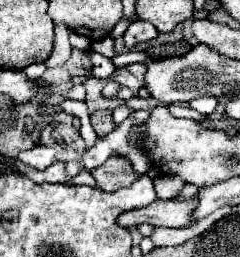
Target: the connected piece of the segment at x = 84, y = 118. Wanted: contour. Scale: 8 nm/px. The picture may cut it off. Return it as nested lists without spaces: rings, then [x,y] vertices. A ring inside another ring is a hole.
[[[63,101],[61,107],[63,107],[63,111],[67,111],[69,115],[79,117],[83,125],[89,123],[89,111],[87,111],[87,105],[85,105],[85,103],[77,103],[77,101]]]

